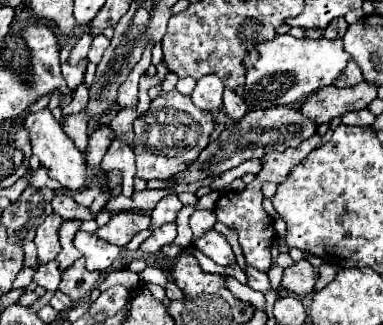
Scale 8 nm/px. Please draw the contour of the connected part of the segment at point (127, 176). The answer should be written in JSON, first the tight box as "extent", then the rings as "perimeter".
{"extent":[101,140,135,196],"perimeter":[[[113,140],[111,148],[107,150],[103,162],[101,162],[103,170],[121,170],[123,174],[123,194],[125,196],[133,196],[135,188],[133,188],[133,180],[135,180],[135,154],[133,150],[121,142],[121,140]]]}

